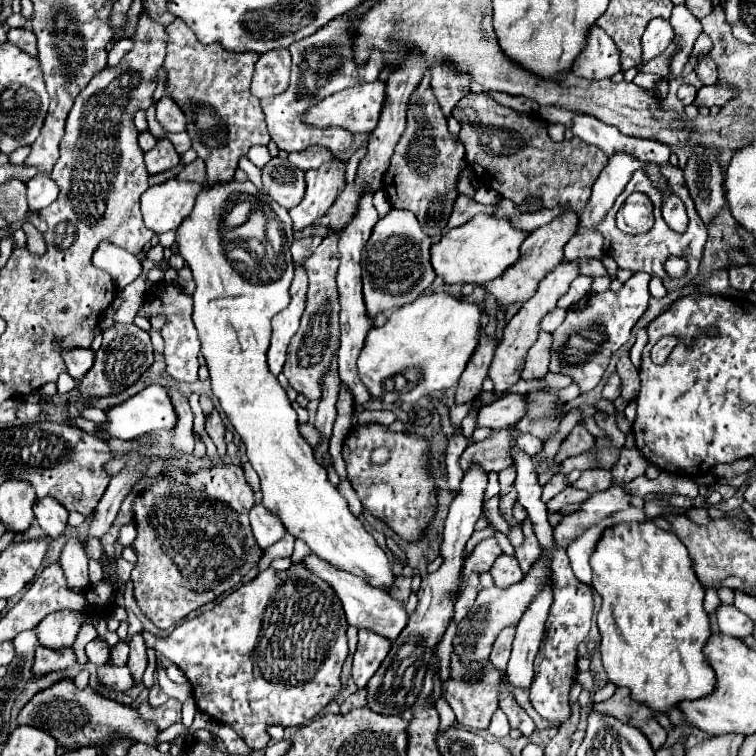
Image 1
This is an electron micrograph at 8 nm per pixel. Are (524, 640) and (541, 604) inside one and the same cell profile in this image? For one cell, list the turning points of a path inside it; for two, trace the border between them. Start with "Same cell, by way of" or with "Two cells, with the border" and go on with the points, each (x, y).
Same cell, by way of (535, 624)

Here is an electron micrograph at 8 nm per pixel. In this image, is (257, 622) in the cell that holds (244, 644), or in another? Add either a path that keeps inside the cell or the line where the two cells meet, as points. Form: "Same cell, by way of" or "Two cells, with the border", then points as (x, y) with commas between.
Same cell, by way of (248, 633)

